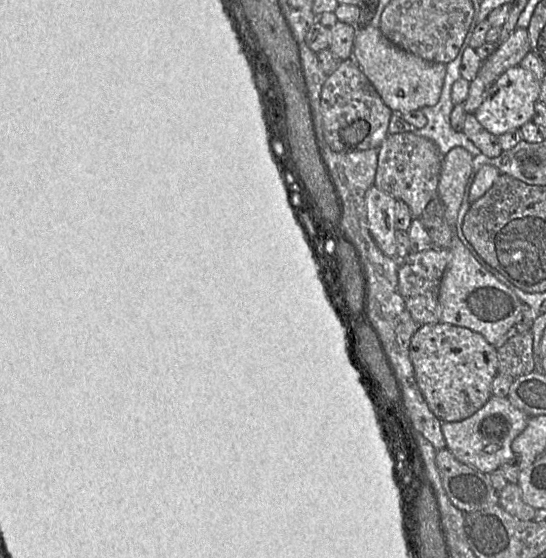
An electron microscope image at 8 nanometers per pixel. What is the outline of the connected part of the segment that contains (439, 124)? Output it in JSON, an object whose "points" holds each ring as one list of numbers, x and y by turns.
{"points":[[463,52,446,64,446,75,439,101,434,106,420,109,427,119,426,125,415,130,415,134,429,139,438,147,444,156,454,147,466,149,473,157,482,154,481,151,466,137,463,132,456,132,451,127,451,113,454,108,451,91,455,81,461,78,460,65]]}

